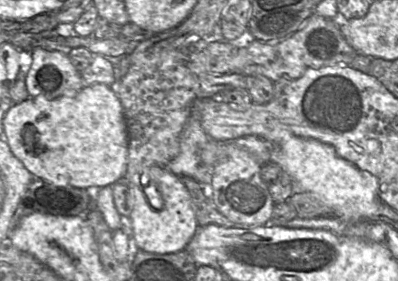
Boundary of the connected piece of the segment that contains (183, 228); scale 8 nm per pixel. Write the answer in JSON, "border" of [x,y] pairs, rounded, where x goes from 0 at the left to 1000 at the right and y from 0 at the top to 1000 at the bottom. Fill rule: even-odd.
{"border":[[[384,587],[367,598],[344,658],[319,658],[337,694],[337,730],[324,772],[329,847],[347,886],[389,904],[425,904],[467,883],[490,836],[500,801],[492,783],[480,698],[445,623],[420,594]],[[372,648],[384,648],[410,708],[410,737],[387,744],[377,733],[362,687]]]}

